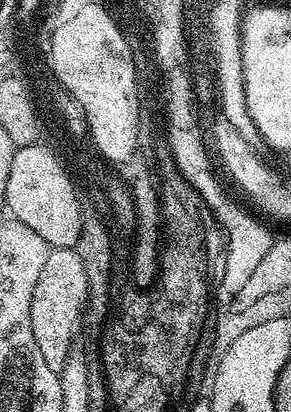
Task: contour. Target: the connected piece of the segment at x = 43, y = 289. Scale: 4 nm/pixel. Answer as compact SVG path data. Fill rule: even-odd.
M73 247L71 249L49 248L46 263L38 275L38 284L34 286L34 299L30 299L30 328L34 331L34 343L38 343L38 351L42 351L42 359L46 359L50 371L61 373L66 367L68 357L74 351L72 345L76 341L76 332L82 329L84 307L88 300L88 280L86 279L86 263L82 263L82 255Z

